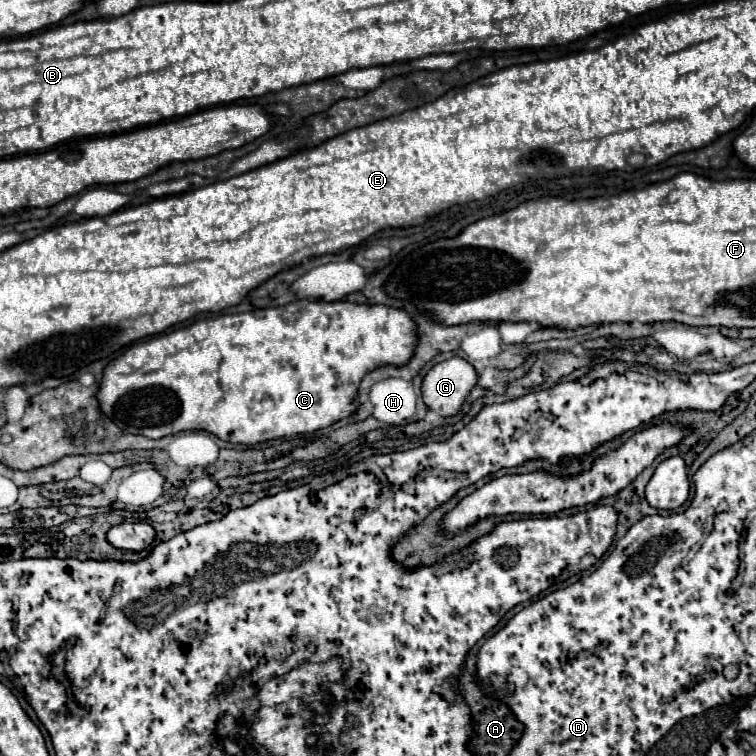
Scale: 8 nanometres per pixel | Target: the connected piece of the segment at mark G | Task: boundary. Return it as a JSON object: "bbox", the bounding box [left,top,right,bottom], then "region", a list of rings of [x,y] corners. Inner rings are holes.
{"bbox":[423,356,477,416],"region":[[[453,356],[429,370],[423,380],[423,400],[429,410],[441,416],[455,416],[477,382],[477,370],[465,358]]]}

